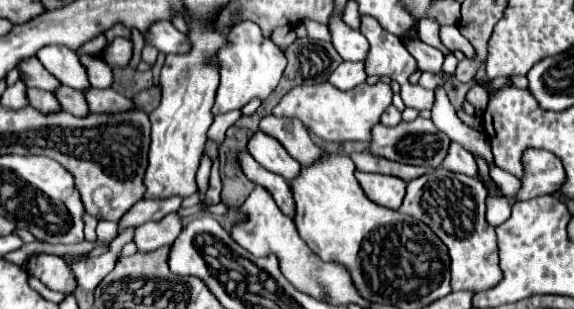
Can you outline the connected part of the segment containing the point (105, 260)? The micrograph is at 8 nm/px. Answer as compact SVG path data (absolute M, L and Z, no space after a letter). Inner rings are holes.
M125 231L121 233L121 237L115 237L109 243L109 251L99 255L99 257L83 257L81 261L71 265L71 271L77 279L77 285L85 291L93 291L103 279L105 275L109 275L115 267L115 261L121 253L121 247L125 243L129 243L133 239L133 231Z

